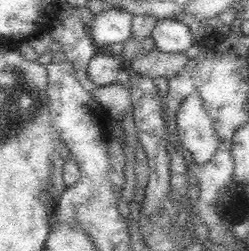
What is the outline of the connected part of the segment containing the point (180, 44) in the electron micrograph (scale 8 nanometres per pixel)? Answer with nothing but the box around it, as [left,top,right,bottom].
[152,20,199,53]

